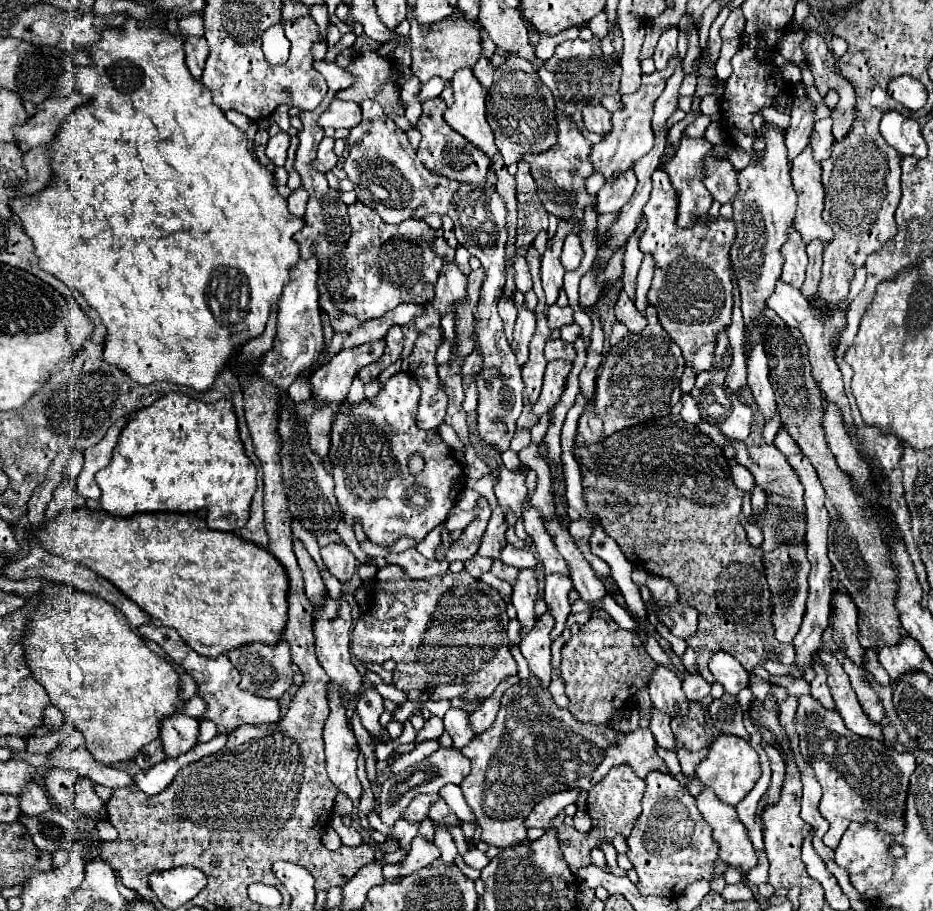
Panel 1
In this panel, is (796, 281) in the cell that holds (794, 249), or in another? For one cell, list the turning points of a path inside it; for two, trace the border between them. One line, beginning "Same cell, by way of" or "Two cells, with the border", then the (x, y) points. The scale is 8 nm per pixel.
Same cell, by way of (796, 265)

